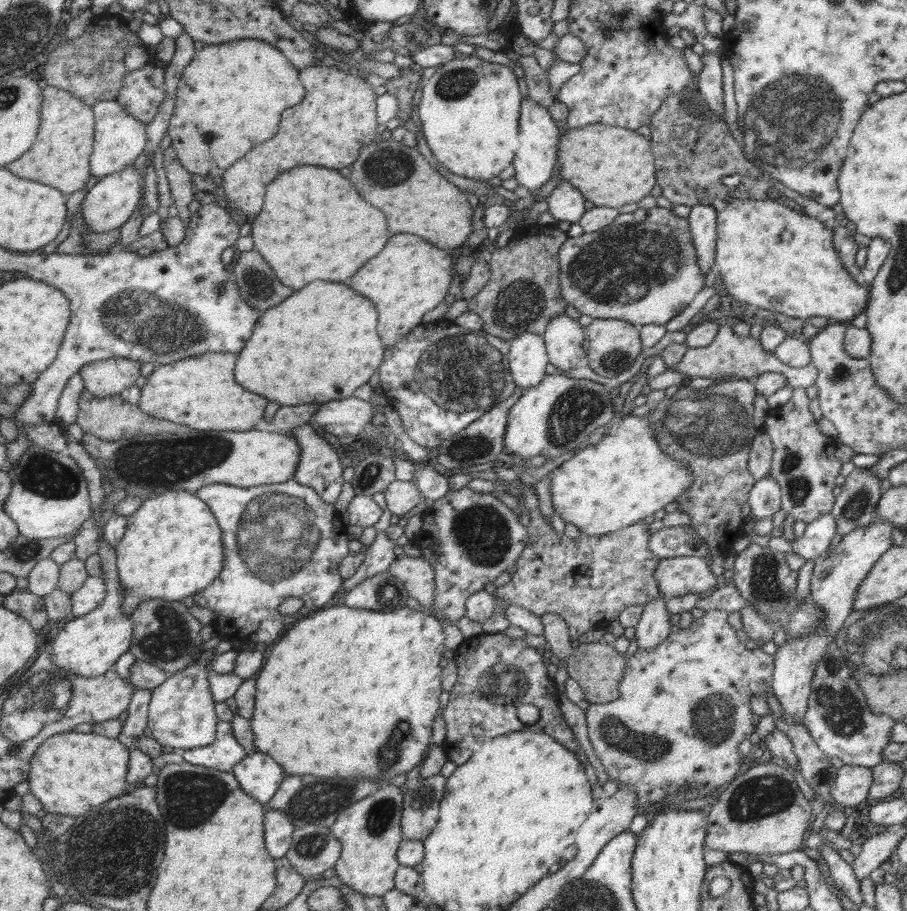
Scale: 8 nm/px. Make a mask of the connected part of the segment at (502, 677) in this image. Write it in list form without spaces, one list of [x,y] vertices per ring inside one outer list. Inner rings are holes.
[[[502,633],[466,638],[458,646],[453,658],[458,666],[458,680],[442,712],[447,733],[441,748],[448,761],[464,764],[486,739],[526,730],[544,732],[576,753],[579,743],[560,711],[560,692],[547,674],[546,654],[528,647],[522,639],[512,639]],[[521,704],[539,708],[539,720],[533,725],[524,725],[518,719],[516,712]]]

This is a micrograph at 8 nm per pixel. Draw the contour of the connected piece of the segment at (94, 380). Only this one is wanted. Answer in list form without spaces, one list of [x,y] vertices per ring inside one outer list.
[[[112,357],[85,364],[79,373],[84,388],[98,397],[109,397],[135,385],[140,378],[140,362]]]

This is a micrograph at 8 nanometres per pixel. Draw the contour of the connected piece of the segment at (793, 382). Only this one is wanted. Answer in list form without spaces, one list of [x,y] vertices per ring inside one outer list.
[[[719,325],[718,332],[714,340],[708,346],[690,348],[678,364],[674,365],[673,370],[680,372],[686,378],[712,378],[714,383],[722,381],[732,381],[736,379],[746,379],[754,382],[764,372],[778,372],[785,376],[787,384],[794,389],[796,387],[808,388],[816,382],[817,370],[812,364],[804,367],[793,367],[789,364],[782,363],[772,351],[766,351],[762,347],[759,338],[747,336],[739,336],[732,331],[730,325]]]

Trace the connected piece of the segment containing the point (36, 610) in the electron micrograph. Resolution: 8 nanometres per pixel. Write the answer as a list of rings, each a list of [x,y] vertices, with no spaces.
[[[14,590],[9,595],[5,595],[3,608],[18,613],[37,633],[46,626],[48,621],[43,598],[28,590]]]

